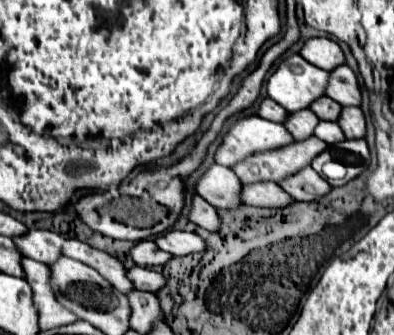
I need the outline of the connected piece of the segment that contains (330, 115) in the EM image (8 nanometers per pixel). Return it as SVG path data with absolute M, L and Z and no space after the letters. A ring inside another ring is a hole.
M321 97L321 99L317 99L313 105L311 105L311 111L319 117L319 119L323 119L323 121L335 121L335 119L339 119L339 111L341 111L343 107L339 105L339 103L335 103L333 99L329 99L329 97Z

